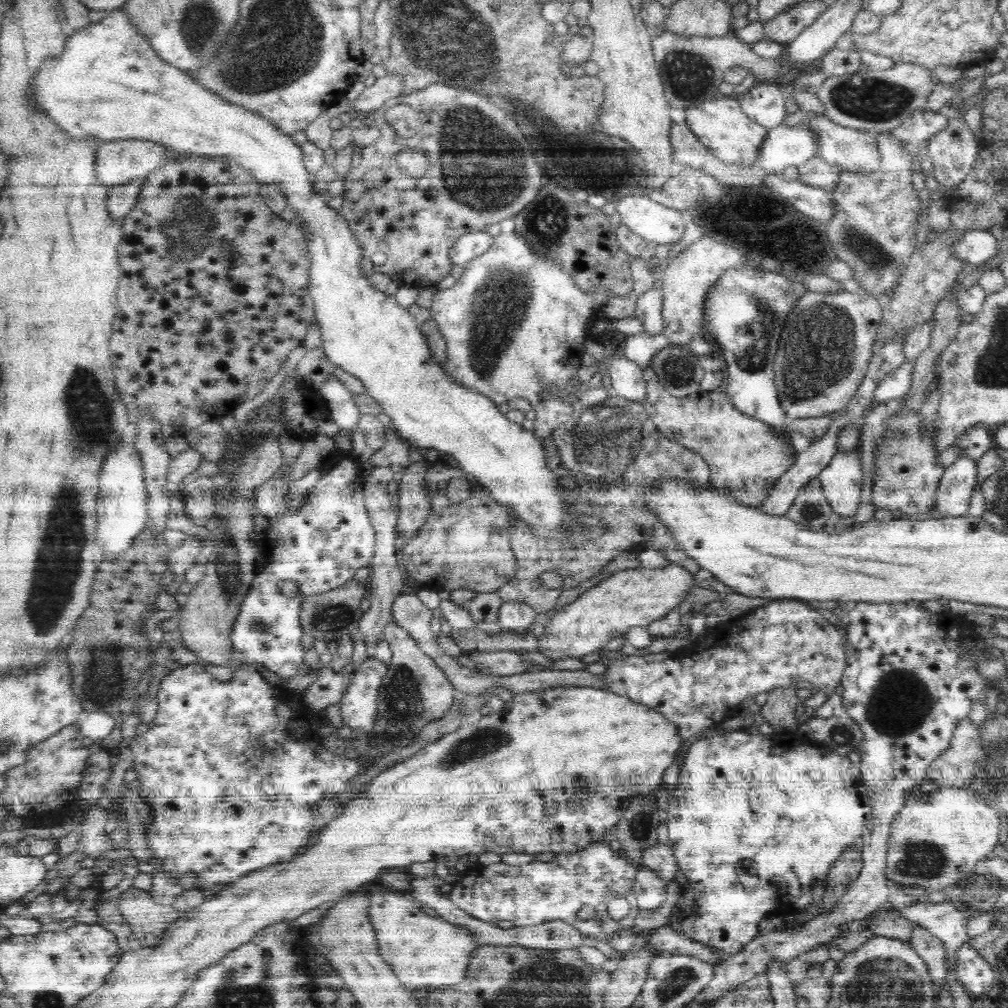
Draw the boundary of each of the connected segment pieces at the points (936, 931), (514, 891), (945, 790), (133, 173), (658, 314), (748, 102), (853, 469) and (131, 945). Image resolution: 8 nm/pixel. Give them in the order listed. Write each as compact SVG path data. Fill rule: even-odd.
M922 901L906 906L906 908L896 909L896 911L913 925L928 929L932 935L943 942L947 950L948 968L958 979L956 953L969 940L968 920L976 915L972 907L964 906L960 910L949 901L940 903Z
M603 842L592 843L575 853L558 854L550 862L532 861L528 864L521 864L517 868L502 862L487 866L475 864L468 872L462 874L459 881L452 884L449 899L459 909L484 922L497 924L499 920L512 920L514 926L528 926L548 921L564 921L578 930L582 936L595 937L597 940L609 942L614 932L628 930L635 925L635 918L640 910L633 886L639 866L625 858L621 851L612 850L610 845ZM614 898L626 898L630 906L629 913L619 921L608 916L608 902L612 902ZM584 906L590 906L596 910L598 922L592 922L590 919L584 920L578 916L580 908Z
M939 787L929 798L919 794L908 797L891 824L886 879L930 892L956 886L976 862L993 855L992 850L998 844L1001 815L978 792L968 788Z
M114 140L104 142L96 154L98 181L112 188L146 177L170 161L166 147L150 140Z
M652 288L638 297L635 317L644 327L645 333L660 334L663 332L664 323L662 316L663 296L660 288Z
M759 83L739 100L742 111L767 130L785 123L788 116L787 95L783 87L776 83Z
M859 448L847 453L837 450L818 478L832 512L842 517L854 516L860 504L860 490L864 484Z
M130 887L118 899L120 913L132 924L134 938L128 942L127 951L135 951L141 947L153 947L163 937L164 931L183 914L173 905L161 905L152 900L149 891ZM148 926L150 928L142 928Z

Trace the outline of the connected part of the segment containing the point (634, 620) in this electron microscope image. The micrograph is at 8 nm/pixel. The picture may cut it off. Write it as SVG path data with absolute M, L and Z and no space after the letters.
M672 562L660 569L617 570L552 616L541 631L544 636L538 638L538 650L552 660L579 658L598 651L612 638L623 636L630 628L647 628L648 624L664 618L666 614L678 611L678 604L689 594L693 585L693 575Z

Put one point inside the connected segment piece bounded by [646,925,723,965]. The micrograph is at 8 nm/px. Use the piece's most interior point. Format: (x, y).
(664, 939)

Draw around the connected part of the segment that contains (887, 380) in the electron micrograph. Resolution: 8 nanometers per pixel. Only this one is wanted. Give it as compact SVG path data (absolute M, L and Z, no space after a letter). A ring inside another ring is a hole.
M905 361L901 367L889 372L878 383L873 394L873 401L878 403L905 396L913 381L914 361Z

